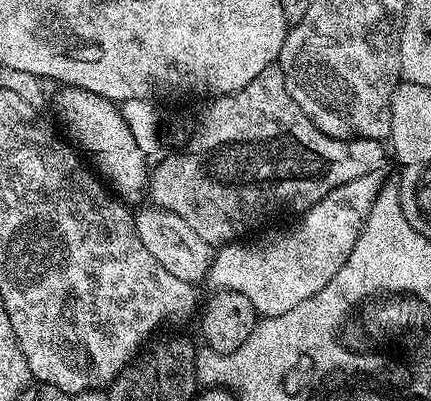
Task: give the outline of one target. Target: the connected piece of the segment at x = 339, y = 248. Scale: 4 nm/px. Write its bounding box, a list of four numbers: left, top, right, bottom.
[207,170,386,318]

